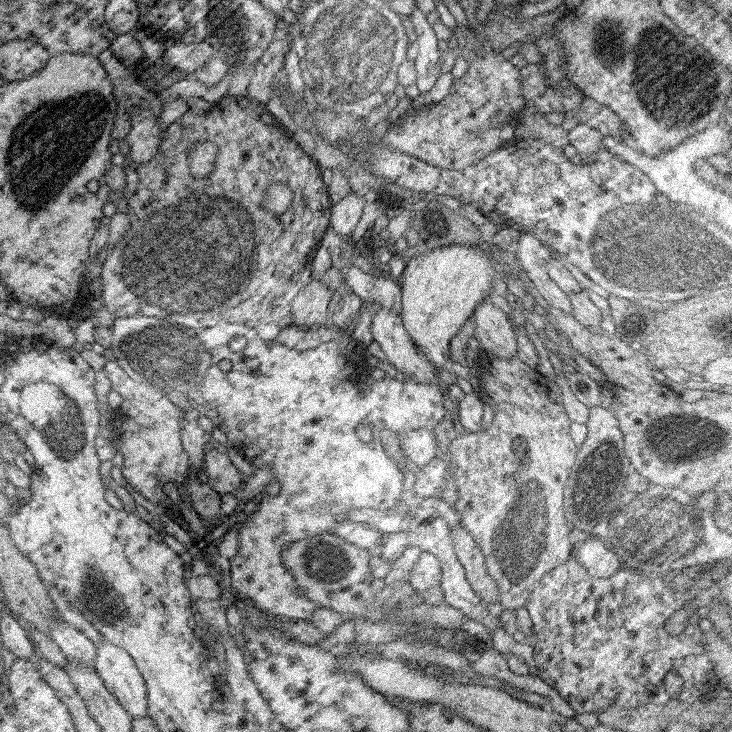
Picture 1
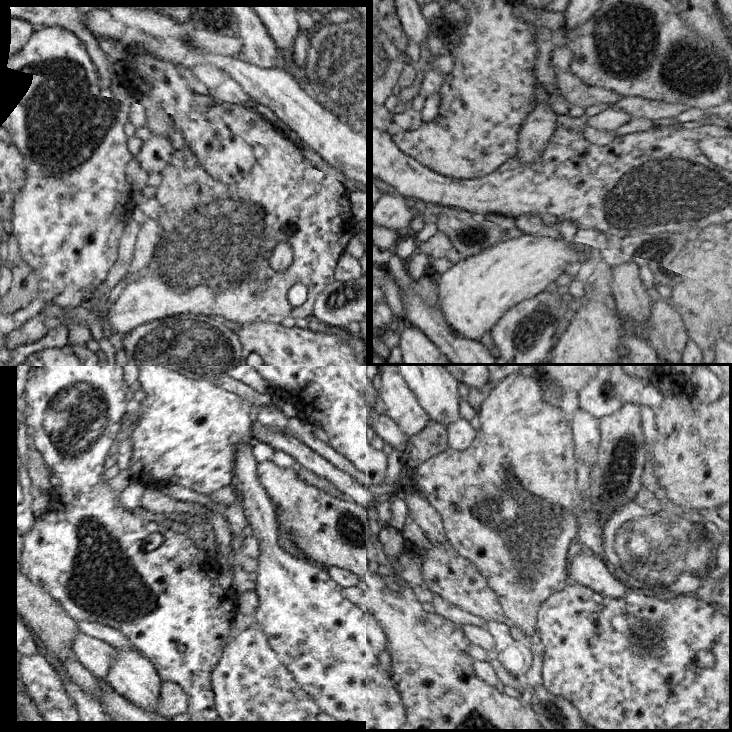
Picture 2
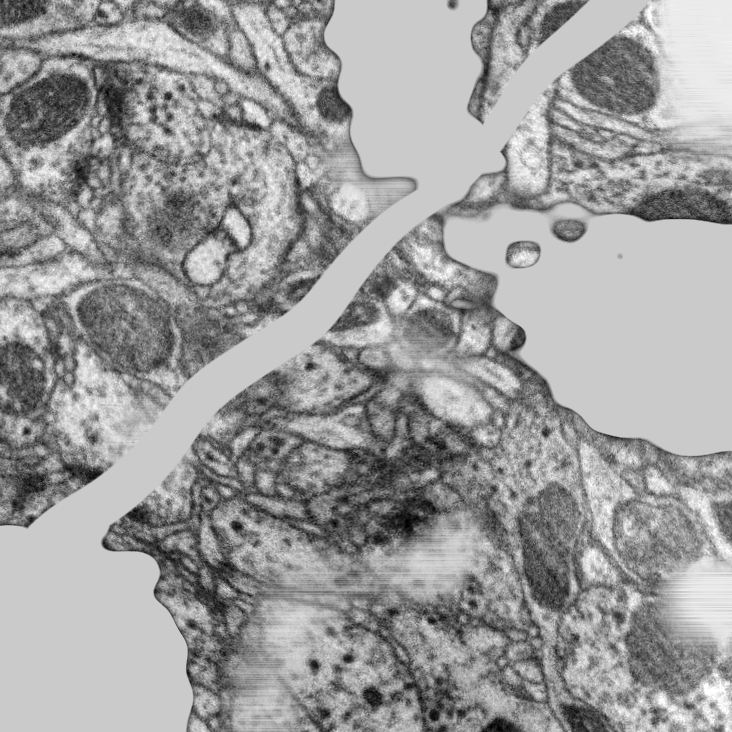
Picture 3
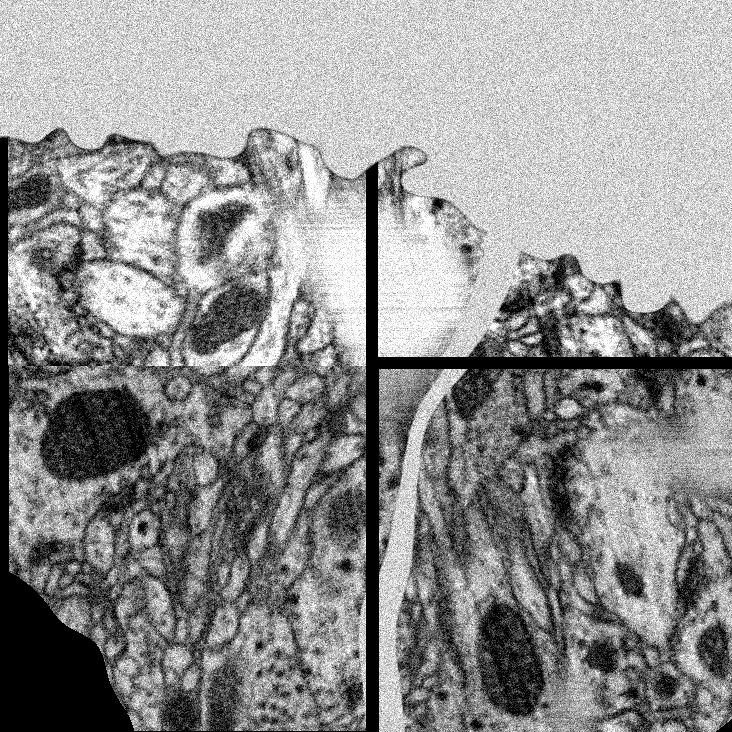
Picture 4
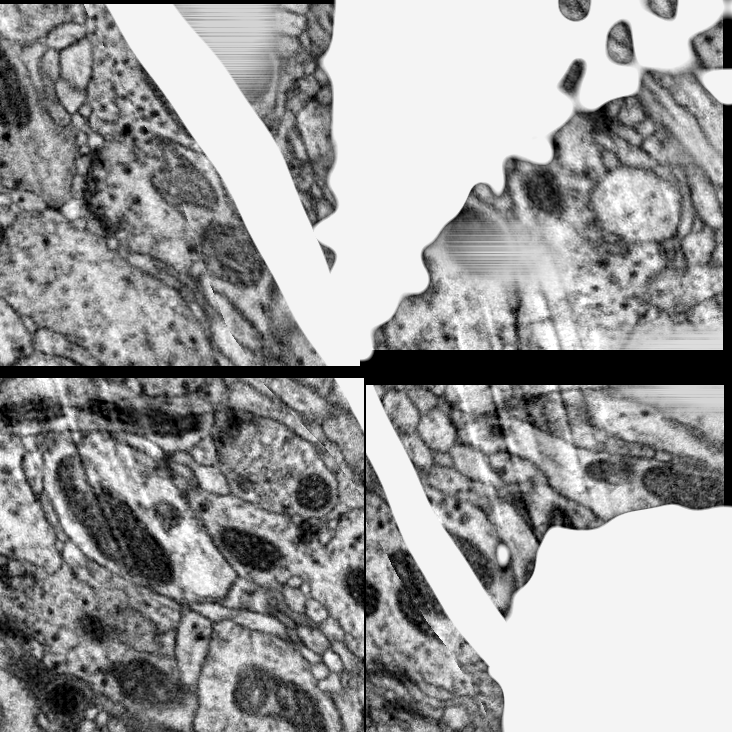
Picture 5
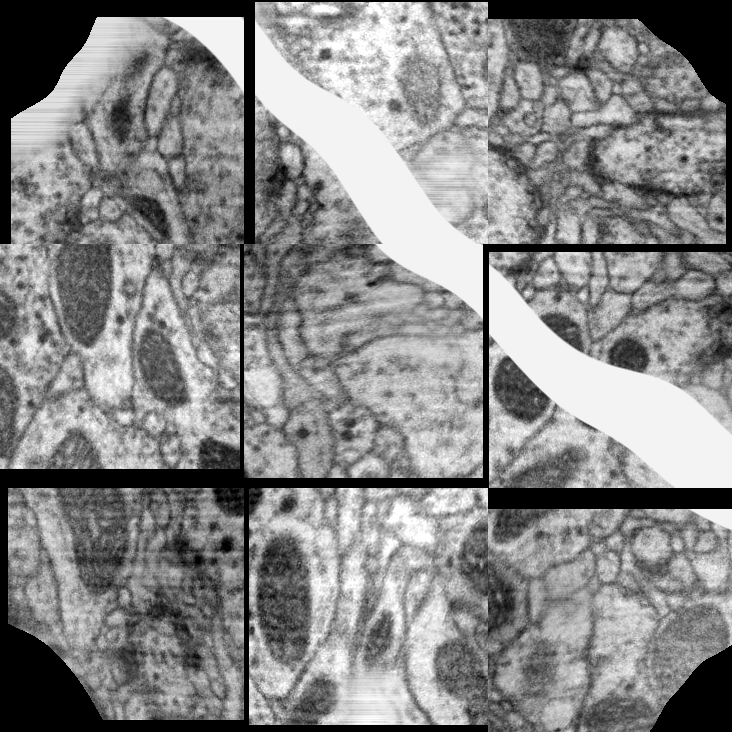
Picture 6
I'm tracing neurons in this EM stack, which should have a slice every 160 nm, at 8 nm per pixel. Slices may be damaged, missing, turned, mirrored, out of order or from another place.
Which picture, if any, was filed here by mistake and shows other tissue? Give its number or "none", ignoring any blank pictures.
none

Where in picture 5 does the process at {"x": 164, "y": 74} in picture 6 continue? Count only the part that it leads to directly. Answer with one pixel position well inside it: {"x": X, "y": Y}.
{"x": 8, "y": 340}

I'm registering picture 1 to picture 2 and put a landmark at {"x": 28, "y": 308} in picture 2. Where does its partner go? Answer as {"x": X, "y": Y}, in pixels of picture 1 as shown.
{"x": 6, "y": 298}

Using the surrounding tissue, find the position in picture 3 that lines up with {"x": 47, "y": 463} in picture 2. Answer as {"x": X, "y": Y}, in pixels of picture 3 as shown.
{"x": 0, "y": 441}

